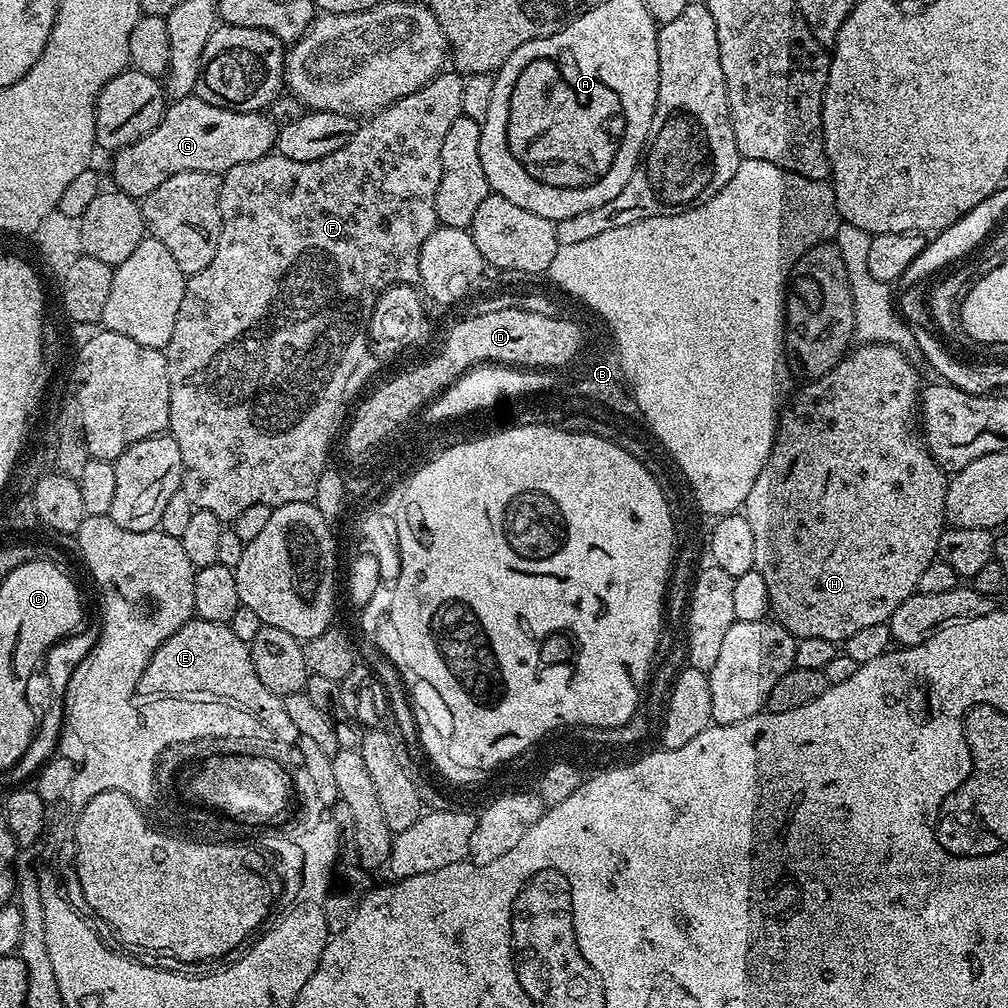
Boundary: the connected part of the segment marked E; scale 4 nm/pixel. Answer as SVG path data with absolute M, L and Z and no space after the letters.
M199 618L189 620L174 634L170 634L170 638L166 638L166 642L162 642L162 646L158 646L158 650L154 650L146 670L142 670L142 678L138 678L136 683L136 695L195 697L197 694L227 701L229 704L244 708L265 726L265 733L268 736L272 735L280 744L292 746L301 737L298 726L294 726L294 721L286 715L286 706L282 697L266 690L266 686L262 686L262 681L258 679L258 674L254 671L254 662L249 645L243 644L238 638L234 638L234 634L227 623L212 623L209 620Z

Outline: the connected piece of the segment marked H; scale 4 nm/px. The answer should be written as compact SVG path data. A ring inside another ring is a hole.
M860 344L853 347L844 359L834 366L825 376L809 380L804 389L796 397L783 405L780 423L776 426L776 437L772 443L770 454L766 458L766 466L762 466L762 474L754 478L754 486L750 486L750 494L746 494L746 502L742 515L750 522L750 530L754 534L754 570L762 574L766 581L766 594L770 594L768 603L771 615L791 636L797 638L826 638L833 642L842 642L850 638L858 630L866 626L883 624L916 592L919 576L925 572L926 566L937 559L940 550L940 539L946 531L944 511L946 510L946 492L949 477L940 463L928 453L928 445L919 435L912 433L914 413L922 391L920 376L911 364L909 353L896 348L892 344Z

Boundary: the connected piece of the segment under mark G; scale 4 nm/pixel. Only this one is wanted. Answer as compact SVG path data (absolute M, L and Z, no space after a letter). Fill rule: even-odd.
M195 94L171 101L164 109L162 122L138 142L119 149L112 160L112 180L127 196L149 196L166 178L187 172L223 174L242 162L254 162L276 147L277 125L263 111L235 112L222 106L210 106Z

